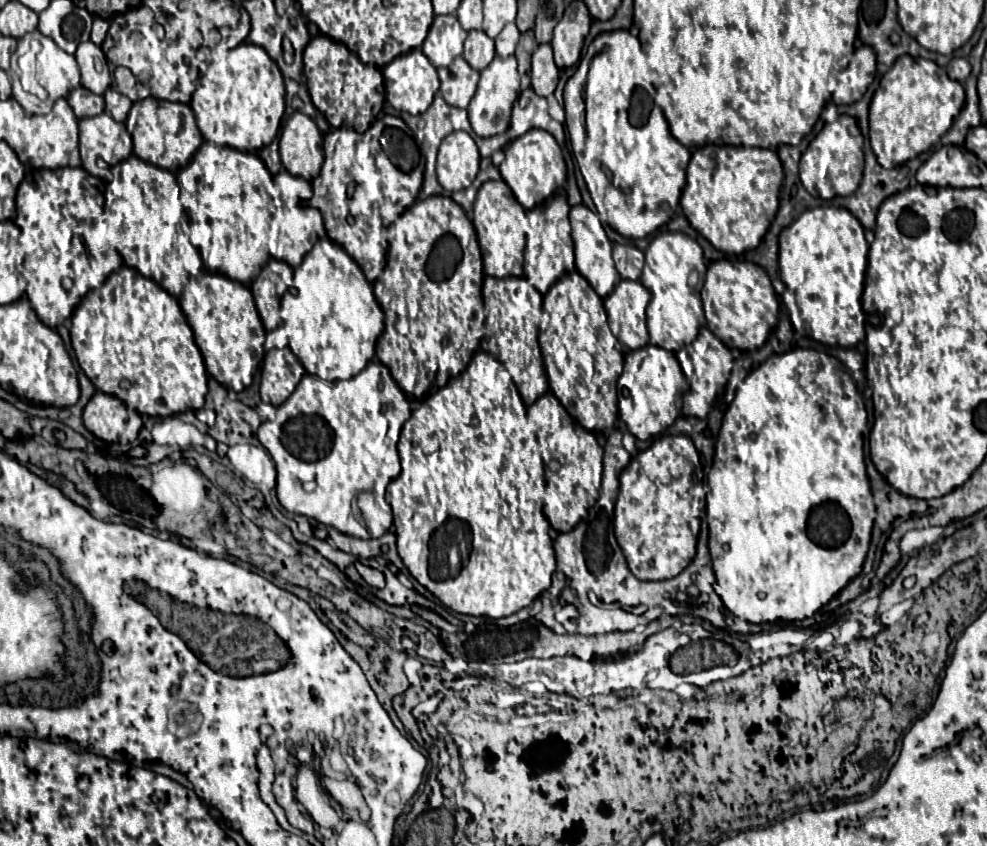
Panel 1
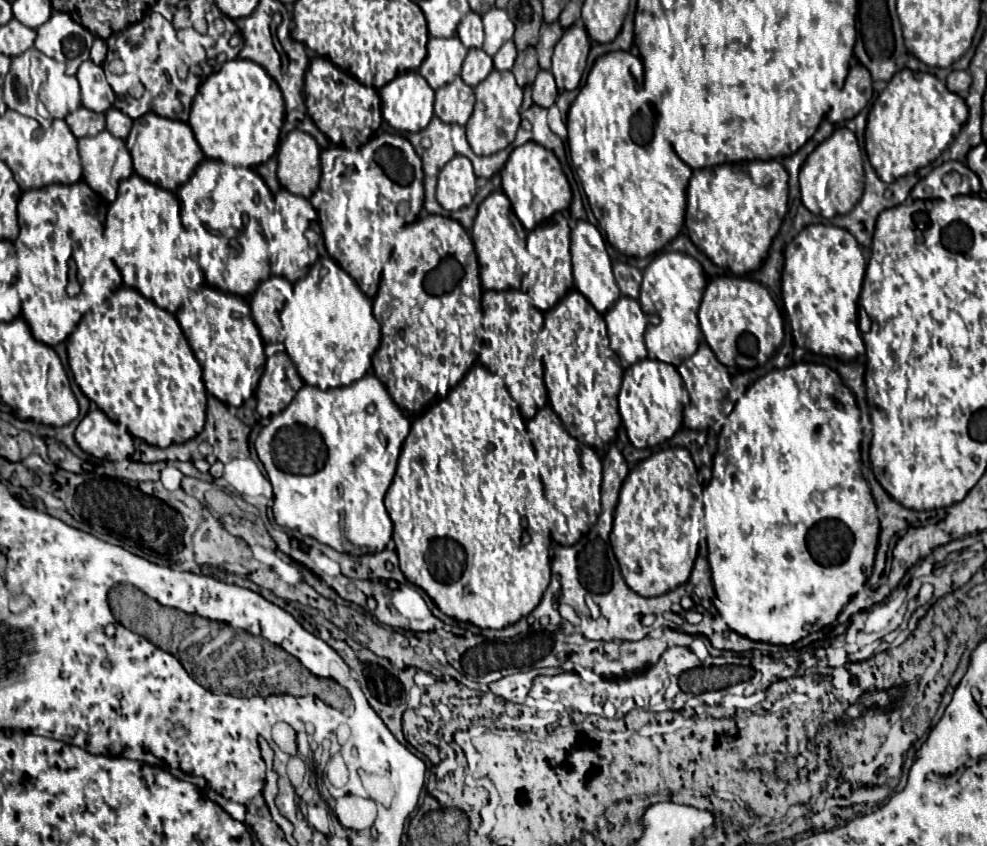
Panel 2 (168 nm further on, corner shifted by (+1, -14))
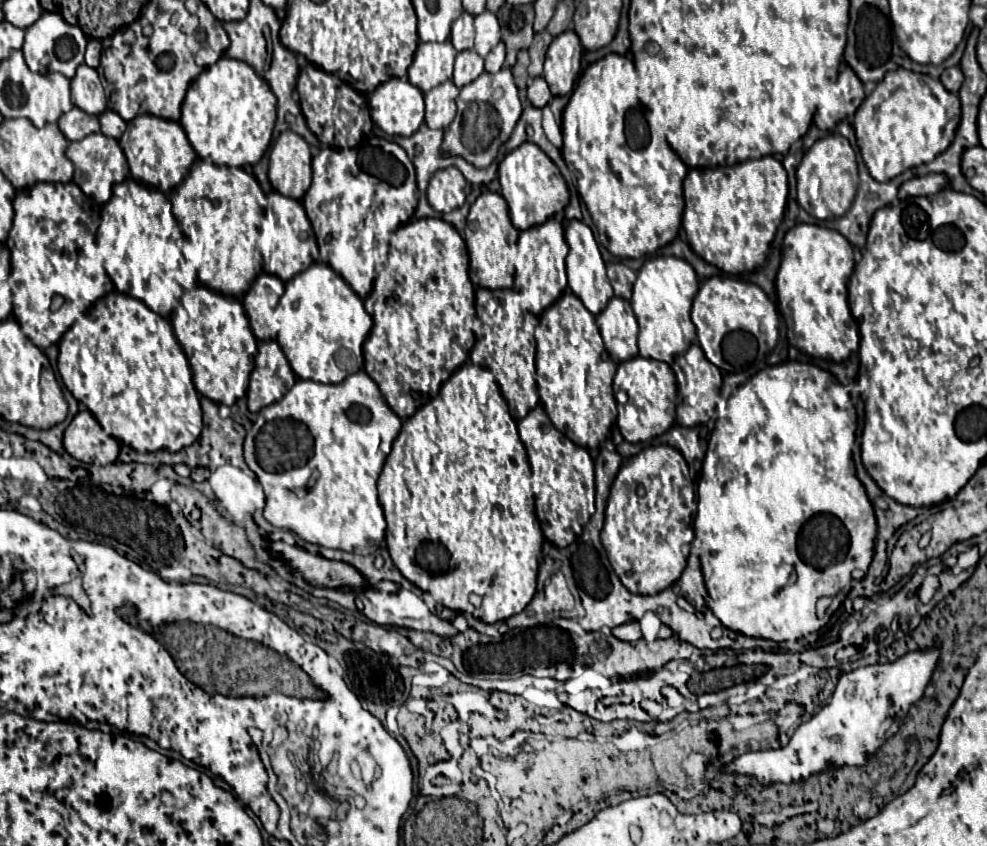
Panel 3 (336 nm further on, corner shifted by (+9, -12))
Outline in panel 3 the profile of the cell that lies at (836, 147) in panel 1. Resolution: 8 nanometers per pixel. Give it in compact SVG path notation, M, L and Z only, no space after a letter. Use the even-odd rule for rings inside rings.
M829 134L827 138L817 140L803 156L799 168L797 168L797 198L801 208L819 218L819 220L827 220L827 218L839 218L843 216L859 186L859 173L855 150L853 150L849 140L843 138L841 134Z

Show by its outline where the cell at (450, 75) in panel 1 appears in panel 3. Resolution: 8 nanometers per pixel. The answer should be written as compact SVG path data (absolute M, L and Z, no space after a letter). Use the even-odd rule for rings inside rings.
M447 80L433 90L425 92L425 124L429 128L445 130L453 118L455 118L455 98L459 94L459 88Z

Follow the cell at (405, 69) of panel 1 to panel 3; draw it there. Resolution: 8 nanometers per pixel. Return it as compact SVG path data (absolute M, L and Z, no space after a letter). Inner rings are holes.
M391 78L369 94L373 122L391 136L411 136L423 122L423 94L405 78Z

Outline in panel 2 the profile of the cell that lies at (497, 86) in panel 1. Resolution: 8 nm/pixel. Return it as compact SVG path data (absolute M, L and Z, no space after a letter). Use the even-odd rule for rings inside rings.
M493 70L493 74L483 80L477 88L477 102L475 102L475 112L467 122L467 140L473 148L475 154L479 156L491 156L499 150L505 150L513 140L515 140L515 132L519 128L519 108L521 108L521 100L523 100L524 92L519 88L509 88L509 80L503 72Z

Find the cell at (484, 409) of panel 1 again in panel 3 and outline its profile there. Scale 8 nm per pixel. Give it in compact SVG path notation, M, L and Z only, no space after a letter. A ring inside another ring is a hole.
M465 362L451 374L451 378L447 382L443 382L437 398L433 398L433 402L427 402L425 406L421 406L417 410L417 414L413 414L413 418L403 420L403 430L393 442L393 450L385 460L377 486L379 486L379 502L385 510L385 520L387 520L387 536L385 536L387 549L395 566L409 582L413 582L423 592L429 592L439 604L443 604L455 612L467 612L487 624L495 624L509 616L515 616L531 602L535 588L537 588L537 566L539 566L537 558L541 554L543 532L541 532L541 524L535 516L535 502L533 502L533 492L531 492L531 466L529 466L529 460L525 454L525 444L519 438L517 424L507 410L507 402L501 396L499 384L495 382L495 378L489 370L483 370L483 368L473 366L471 362ZM405 454L409 454L409 458L413 458L413 466L417 466L417 486L421 486L421 494L417 494L417 498L413 498L413 514L405 514ZM471 594L481 596L483 602L479 608L475 608L469 602Z

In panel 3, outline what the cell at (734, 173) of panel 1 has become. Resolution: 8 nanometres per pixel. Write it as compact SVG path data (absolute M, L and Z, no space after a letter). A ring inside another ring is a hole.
M775 156L745 160L735 166L693 168L685 176L683 190L687 242L705 262L731 276L753 272L765 264L787 206L787 172Z

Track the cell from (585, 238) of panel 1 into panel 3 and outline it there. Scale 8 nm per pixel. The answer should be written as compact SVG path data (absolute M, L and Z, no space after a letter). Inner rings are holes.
M569 220L567 226L565 226L565 240L569 244L569 254L567 254L569 288L573 290L573 294L577 294L577 298L585 304L585 308L591 314L599 314L607 306L609 298L613 296L613 288L611 288L611 284L607 280L605 262L601 258L595 236L593 236L591 228L587 224L583 224L581 220Z

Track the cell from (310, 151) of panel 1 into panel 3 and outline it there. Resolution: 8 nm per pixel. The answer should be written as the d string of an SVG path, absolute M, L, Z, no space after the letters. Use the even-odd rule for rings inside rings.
M285 130L269 154L269 180L279 194L301 200L311 186L311 150L295 132Z

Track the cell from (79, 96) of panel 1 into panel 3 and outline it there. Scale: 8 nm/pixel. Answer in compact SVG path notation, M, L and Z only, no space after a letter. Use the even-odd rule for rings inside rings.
M77 106L59 118L59 130L67 140L83 140L89 134L99 132L99 118L85 114Z

